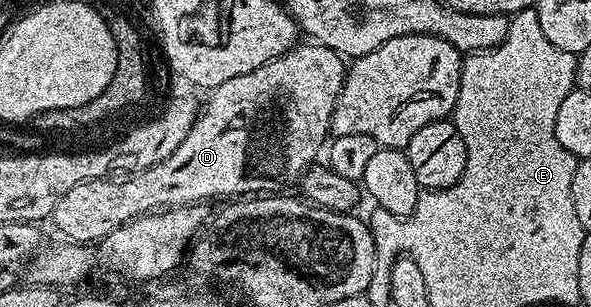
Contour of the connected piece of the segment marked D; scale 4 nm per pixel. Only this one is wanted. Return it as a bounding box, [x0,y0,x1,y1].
[51,43,347,243]

